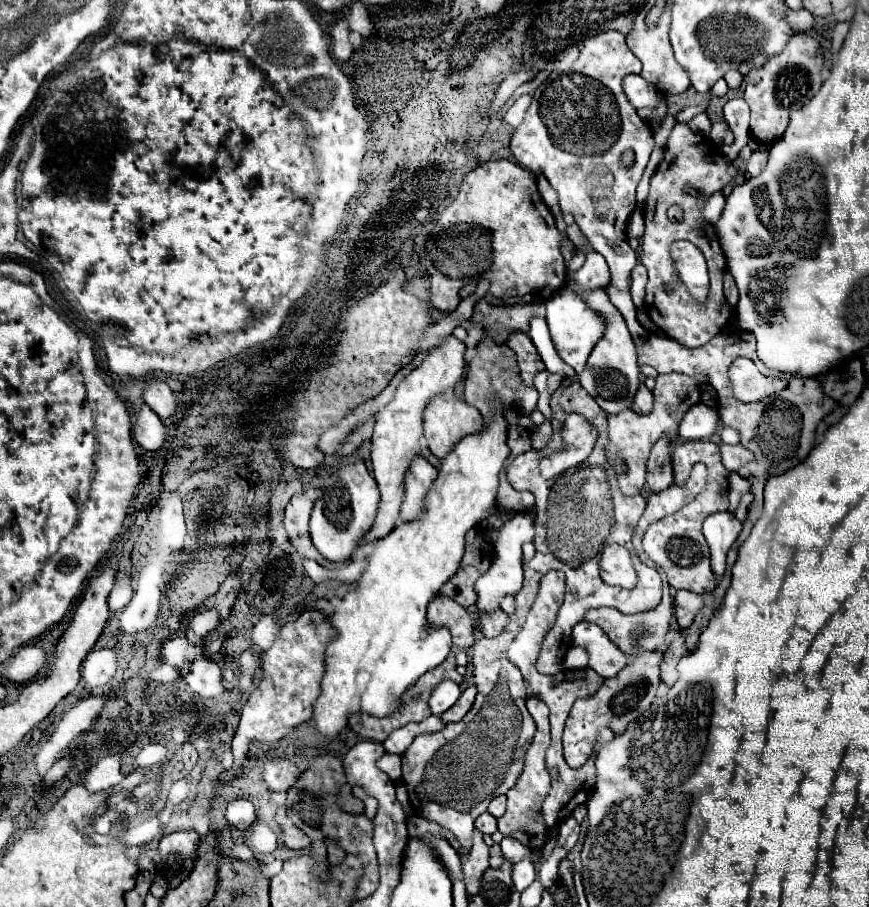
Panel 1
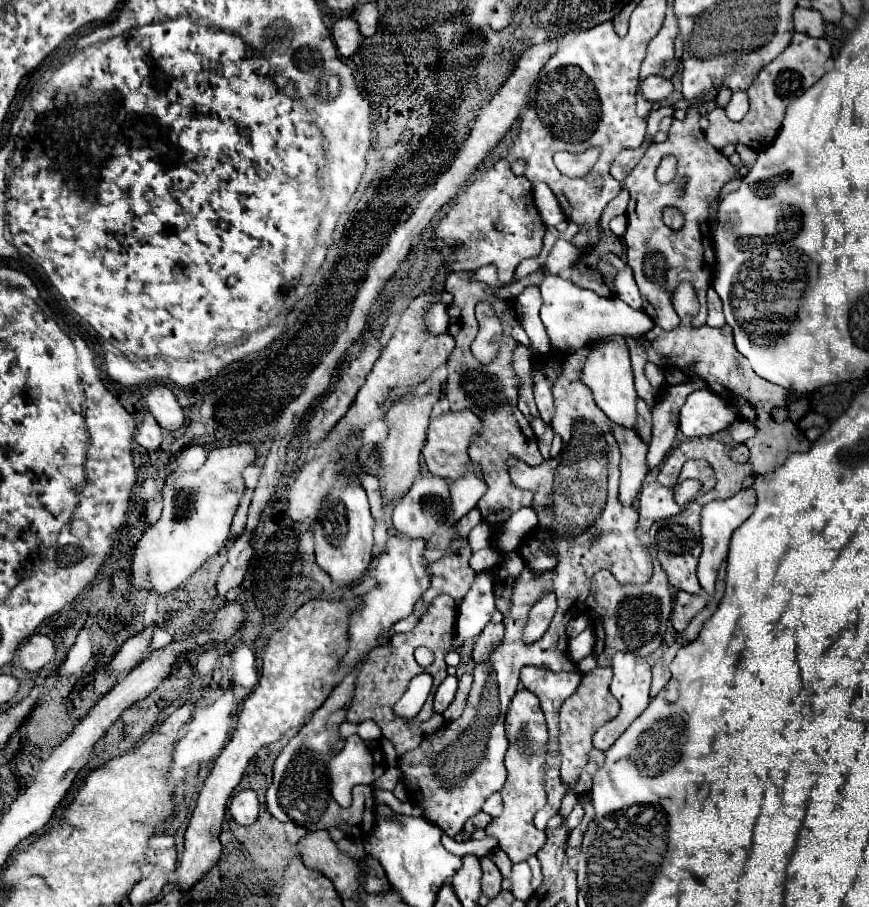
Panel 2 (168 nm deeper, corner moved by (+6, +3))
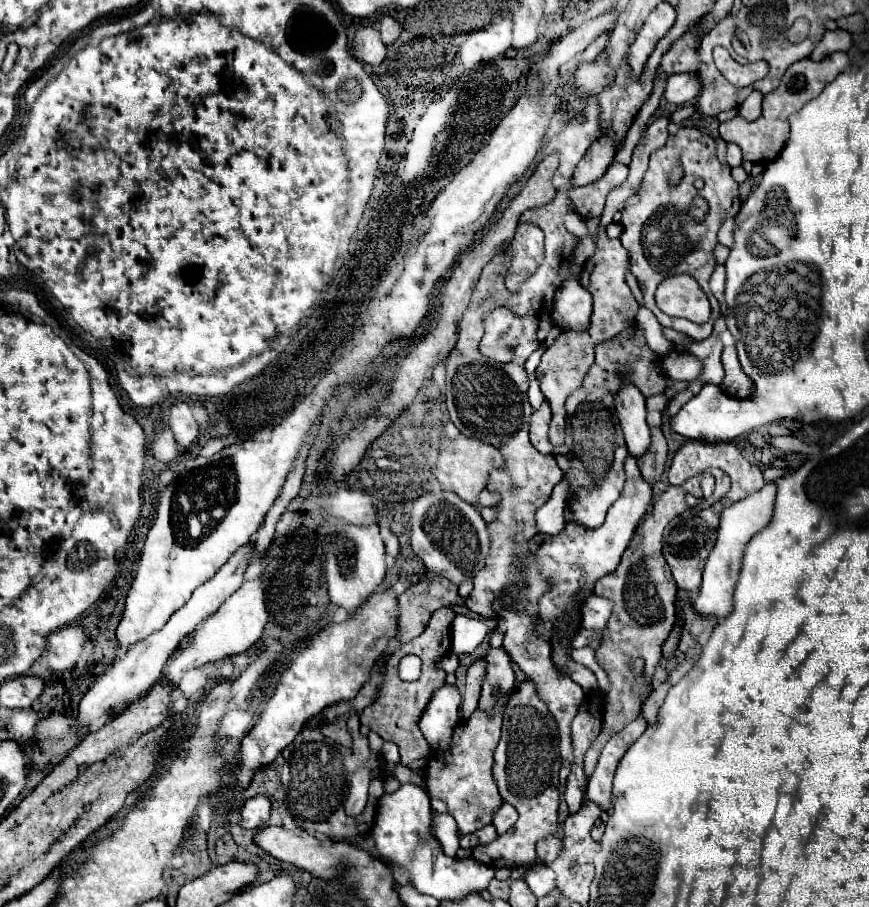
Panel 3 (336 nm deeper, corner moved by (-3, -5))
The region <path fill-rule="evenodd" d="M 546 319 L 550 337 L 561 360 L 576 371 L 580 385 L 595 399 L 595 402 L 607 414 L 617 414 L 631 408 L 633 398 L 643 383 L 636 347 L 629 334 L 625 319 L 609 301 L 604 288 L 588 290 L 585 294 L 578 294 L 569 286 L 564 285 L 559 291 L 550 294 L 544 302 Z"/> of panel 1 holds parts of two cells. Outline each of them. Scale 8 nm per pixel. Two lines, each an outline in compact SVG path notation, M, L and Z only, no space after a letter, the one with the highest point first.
M567 285L550 294L544 304L546 308L544 319L557 353L567 366L571 366L576 371L577 375L581 374L593 348L605 335L606 319L586 305L582 296Z
M604 288L588 290L581 296L586 305L589 305L591 309L606 319L606 329L604 337L601 337L593 348L593 352L590 353L585 369L577 375L578 381L603 411L611 415L617 414L632 407L633 398L643 383L636 347L629 334L625 319L618 309L610 303Z

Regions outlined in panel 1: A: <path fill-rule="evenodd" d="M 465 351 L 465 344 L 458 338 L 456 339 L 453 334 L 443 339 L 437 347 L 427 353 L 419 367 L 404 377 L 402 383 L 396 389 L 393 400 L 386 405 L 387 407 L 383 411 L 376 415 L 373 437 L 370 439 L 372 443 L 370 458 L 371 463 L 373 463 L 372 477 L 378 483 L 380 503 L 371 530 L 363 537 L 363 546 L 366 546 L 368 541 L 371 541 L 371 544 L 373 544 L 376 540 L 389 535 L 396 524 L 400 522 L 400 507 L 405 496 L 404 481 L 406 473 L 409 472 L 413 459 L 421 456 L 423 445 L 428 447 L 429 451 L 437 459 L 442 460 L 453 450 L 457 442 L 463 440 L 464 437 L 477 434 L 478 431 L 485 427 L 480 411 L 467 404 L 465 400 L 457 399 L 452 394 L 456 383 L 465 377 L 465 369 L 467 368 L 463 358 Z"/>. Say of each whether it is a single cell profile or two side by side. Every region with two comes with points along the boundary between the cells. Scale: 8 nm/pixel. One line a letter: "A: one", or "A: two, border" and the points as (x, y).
A: two, border (451, 393), (435, 396), (426, 405), (423, 411), (422, 423), (424, 444)

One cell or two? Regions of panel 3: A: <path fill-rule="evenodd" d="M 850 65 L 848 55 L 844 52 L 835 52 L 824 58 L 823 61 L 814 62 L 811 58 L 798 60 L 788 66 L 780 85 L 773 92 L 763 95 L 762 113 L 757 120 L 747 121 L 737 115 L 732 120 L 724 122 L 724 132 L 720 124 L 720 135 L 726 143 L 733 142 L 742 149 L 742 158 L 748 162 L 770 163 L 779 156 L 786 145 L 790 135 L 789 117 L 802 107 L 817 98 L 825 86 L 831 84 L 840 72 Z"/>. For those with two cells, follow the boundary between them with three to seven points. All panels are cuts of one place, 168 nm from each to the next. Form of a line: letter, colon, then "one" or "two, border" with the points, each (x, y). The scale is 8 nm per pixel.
A: one

